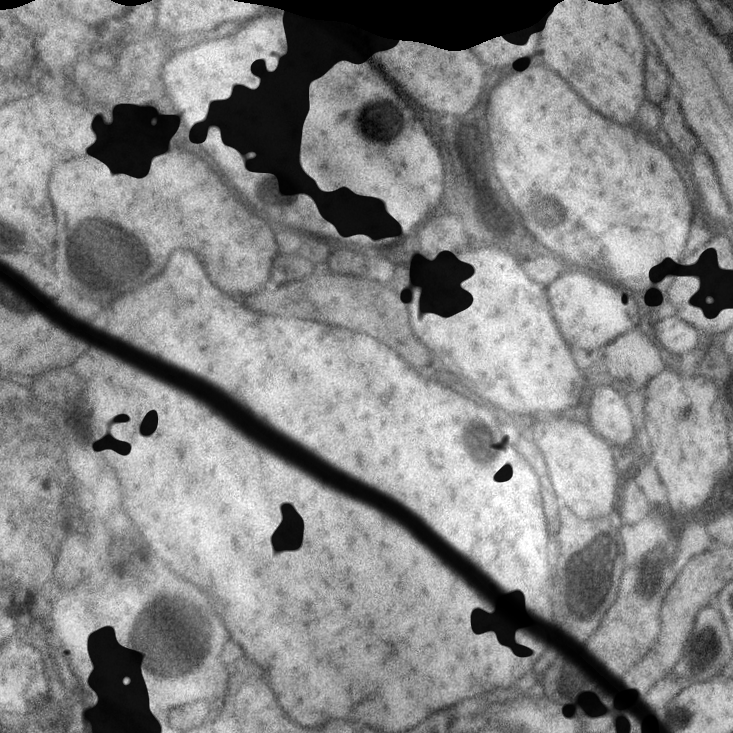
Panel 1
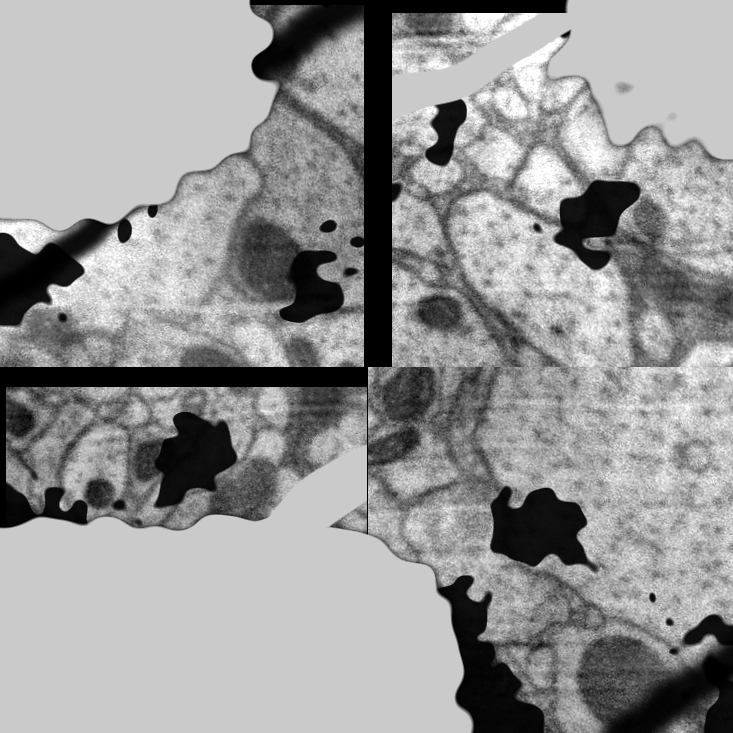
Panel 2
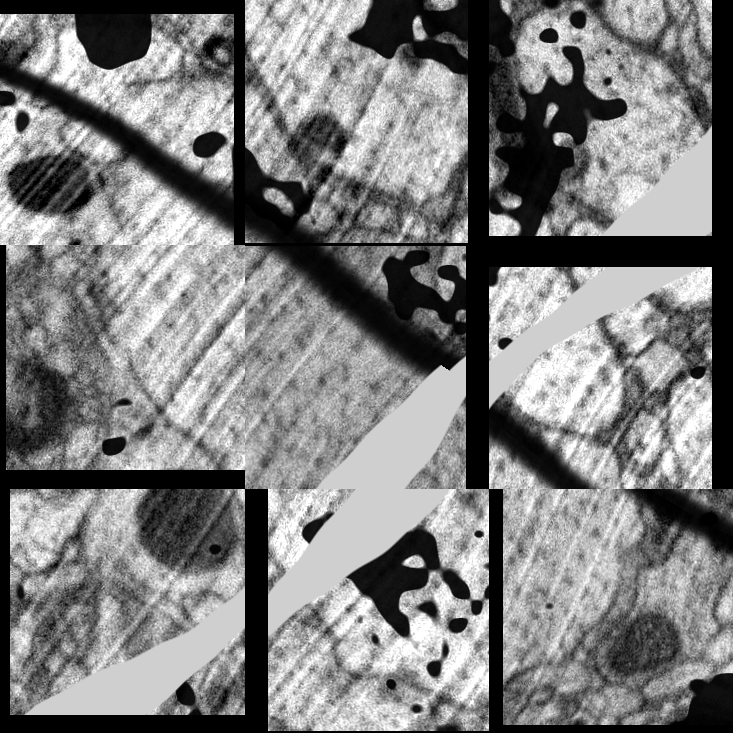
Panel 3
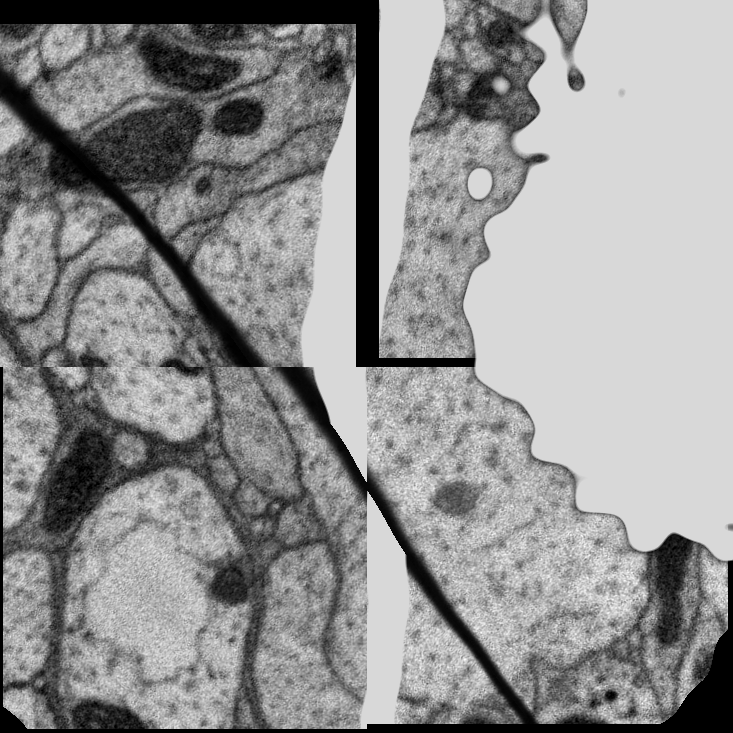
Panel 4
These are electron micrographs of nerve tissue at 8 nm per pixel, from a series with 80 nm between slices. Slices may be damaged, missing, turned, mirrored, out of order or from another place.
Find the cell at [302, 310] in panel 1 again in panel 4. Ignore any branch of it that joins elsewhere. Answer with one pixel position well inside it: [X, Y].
[256, 443]

